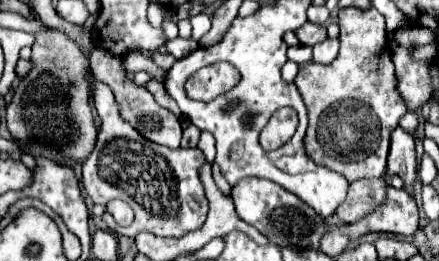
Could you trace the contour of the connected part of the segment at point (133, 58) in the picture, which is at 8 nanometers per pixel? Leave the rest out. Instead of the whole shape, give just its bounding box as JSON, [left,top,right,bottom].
[123,51,167,80]

